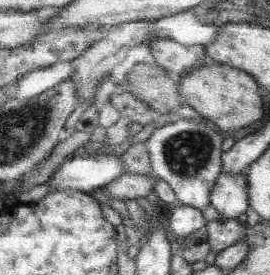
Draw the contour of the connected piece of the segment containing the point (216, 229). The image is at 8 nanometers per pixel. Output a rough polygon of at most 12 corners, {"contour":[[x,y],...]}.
{"contour":[[215,220],[207,226],[211,254],[247,240],[247,224]]}

